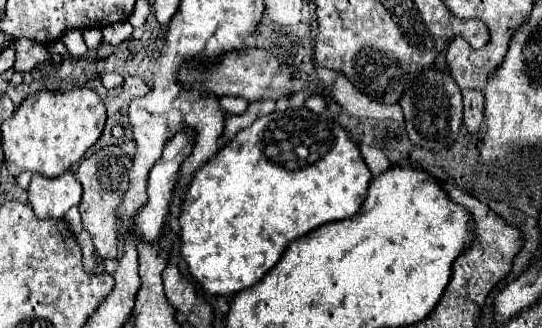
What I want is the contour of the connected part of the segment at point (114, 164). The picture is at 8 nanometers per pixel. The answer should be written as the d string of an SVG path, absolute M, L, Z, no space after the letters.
M104 147L84 161L80 161L80 167L76 171L76 179L84 187L82 203L80 203L80 217L84 229L90 233L92 243L96 247L96 253L100 259L116 259L120 241L116 233L118 217L116 217L116 207L122 203L122 195L128 189L128 171L132 167L132 159L120 151L120 147Z

